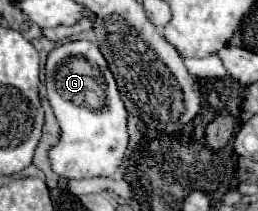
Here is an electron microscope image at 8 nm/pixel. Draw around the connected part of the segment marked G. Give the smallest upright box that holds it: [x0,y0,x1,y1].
[46,40,128,180]

